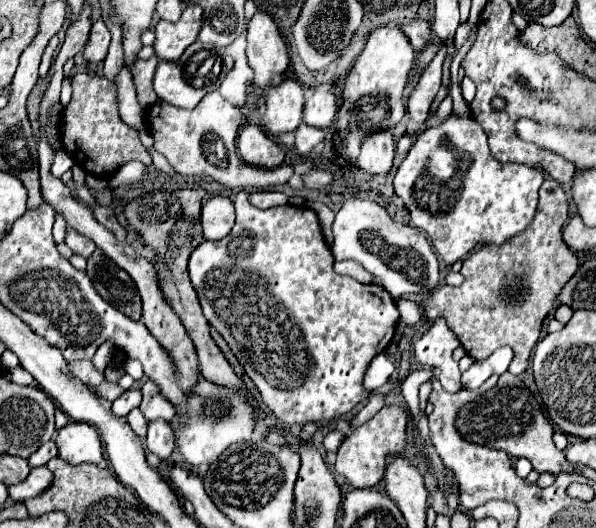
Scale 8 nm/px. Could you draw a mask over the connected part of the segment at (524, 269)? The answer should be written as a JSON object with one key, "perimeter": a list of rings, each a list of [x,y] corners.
{"perimeter":[[[546,179],[544,185],[540,187],[540,203],[538,203],[536,215],[534,215],[532,223],[528,225],[528,229],[524,229],[520,235],[508,239],[508,243],[484,245],[484,247],[472,251],[472,255],[468,259],[464,259],[464,265],[460,271],[464,275],[464,281],[460,287],[444,285],[444,287],[440,287],[440,289],[436,287],[432,293],[428,293],[428,297],[420,303],[426,313],[428,323],[434,323],[436,319],[442,317],[446,321],[446,325],[456,333],[462,347],[474,361],[488,359],[502,345],[512,347],[514,359],[512,359],[508,371],[512,375],[522,375],[528,367],[530,353],[542,335],[542,323],[544,323],[546,315],[554,309],[562,287],[568,283],[568,279],[572,279],[572,275],[576,273],[576,269],[580,265],[576,253],[572,249],[568,249],[562,239],[562,227],[566,221],[568,221],[568,199],[562,191],[562,203],[560,203],[560,185],[554,179]]]}

